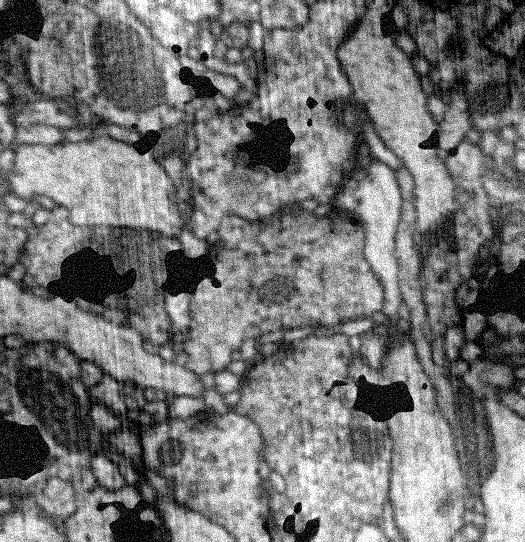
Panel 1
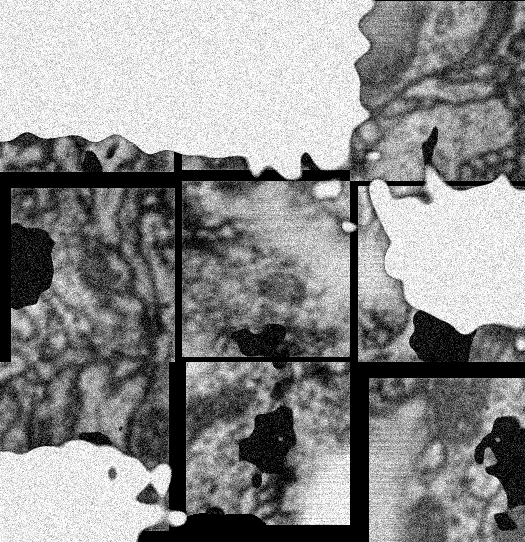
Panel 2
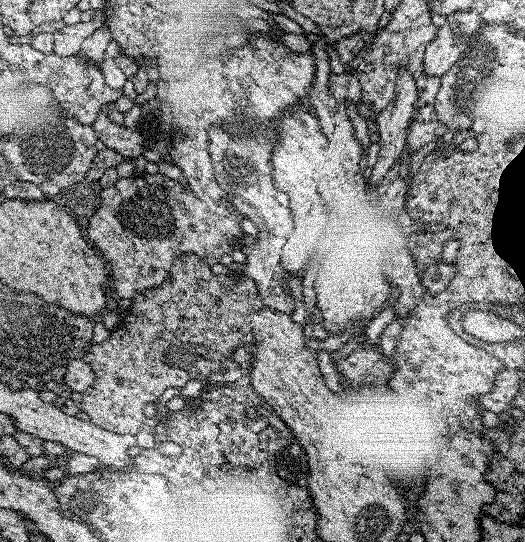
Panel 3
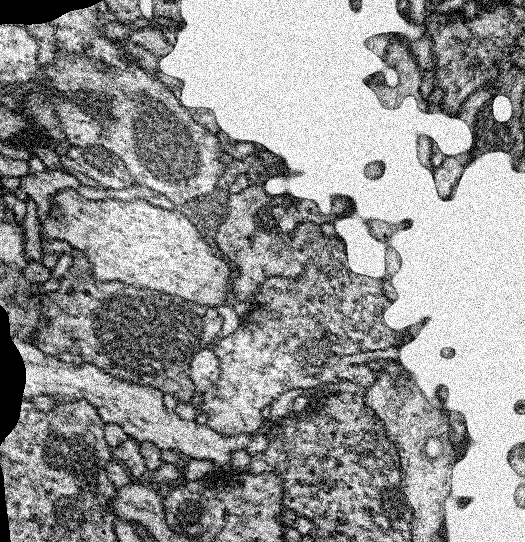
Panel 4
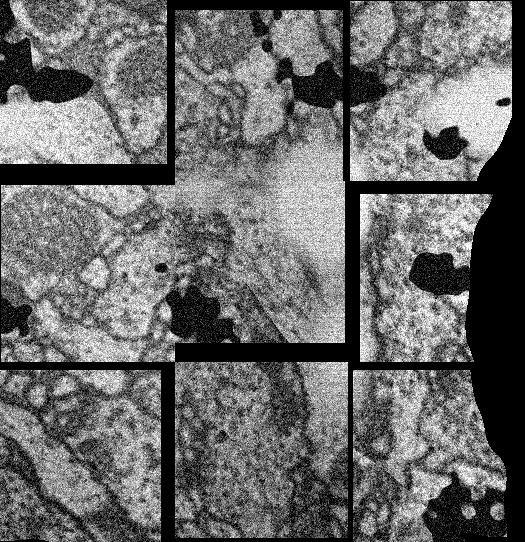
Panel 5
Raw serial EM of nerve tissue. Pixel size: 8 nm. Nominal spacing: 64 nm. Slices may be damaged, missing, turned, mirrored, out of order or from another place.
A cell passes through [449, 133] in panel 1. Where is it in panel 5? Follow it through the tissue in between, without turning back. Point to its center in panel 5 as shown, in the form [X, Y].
[372, 31]

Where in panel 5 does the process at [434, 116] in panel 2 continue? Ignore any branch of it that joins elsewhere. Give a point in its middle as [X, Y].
[74, 127]

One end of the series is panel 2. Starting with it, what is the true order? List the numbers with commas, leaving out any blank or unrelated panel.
2, 1, 4, 3, 5

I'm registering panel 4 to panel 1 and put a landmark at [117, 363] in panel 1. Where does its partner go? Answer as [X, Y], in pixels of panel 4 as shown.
[140, 425]

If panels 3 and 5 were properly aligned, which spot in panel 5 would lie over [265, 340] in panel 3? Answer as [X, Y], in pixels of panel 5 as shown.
[247, 231]

